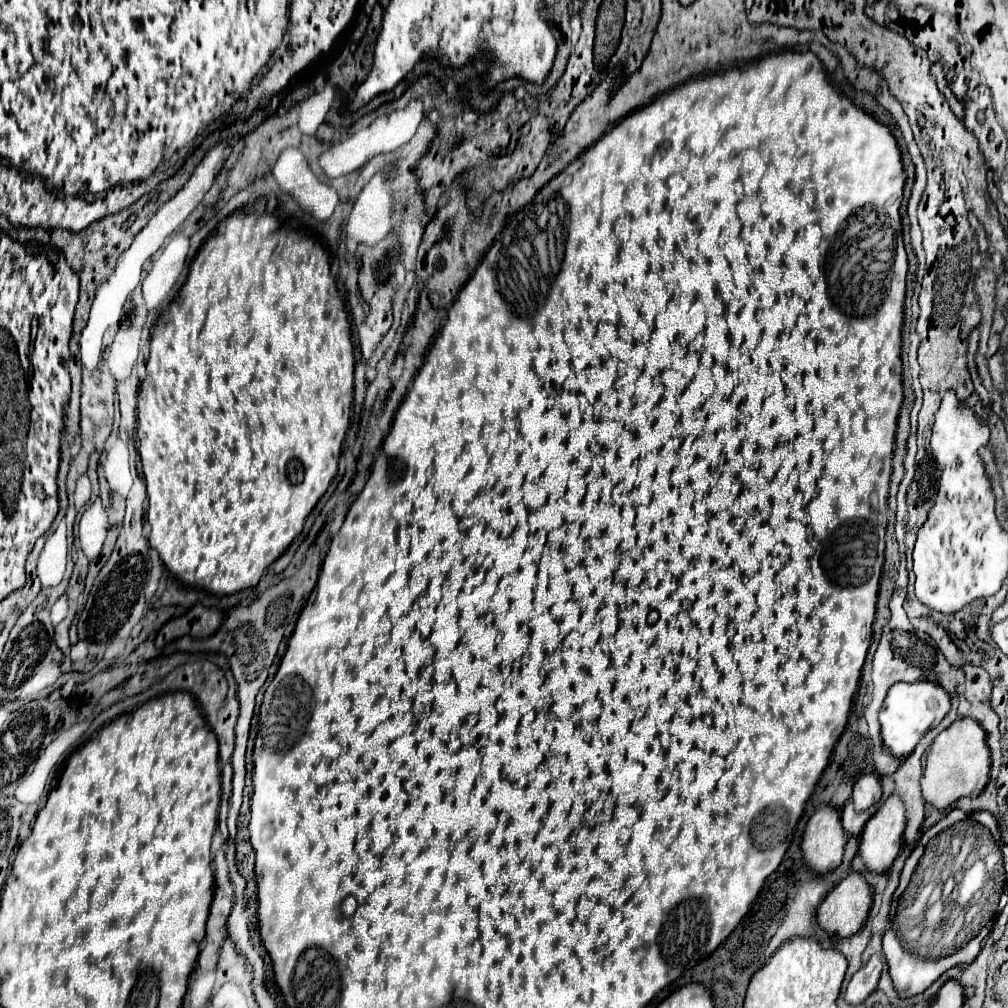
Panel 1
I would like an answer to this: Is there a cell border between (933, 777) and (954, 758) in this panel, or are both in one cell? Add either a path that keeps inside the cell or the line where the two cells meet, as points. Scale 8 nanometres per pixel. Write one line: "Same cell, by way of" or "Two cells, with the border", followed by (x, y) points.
Same cell, by way of (941, 765)

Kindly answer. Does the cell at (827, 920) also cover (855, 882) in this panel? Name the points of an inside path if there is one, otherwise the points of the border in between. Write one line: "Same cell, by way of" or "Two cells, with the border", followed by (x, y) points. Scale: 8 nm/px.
Same cell, by way of (844, 904)

